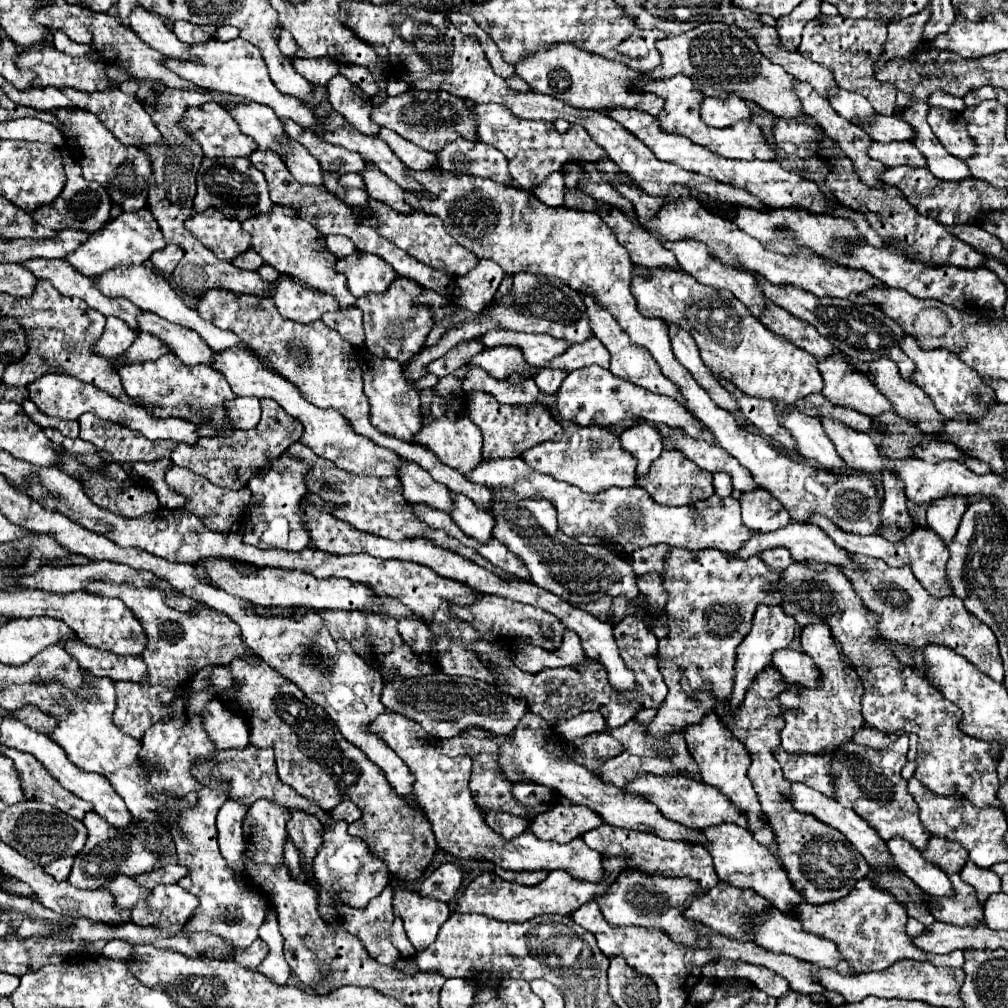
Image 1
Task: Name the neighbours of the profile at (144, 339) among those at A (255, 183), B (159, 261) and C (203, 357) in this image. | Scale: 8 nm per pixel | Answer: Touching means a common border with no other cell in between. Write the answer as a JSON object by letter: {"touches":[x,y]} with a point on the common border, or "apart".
{"A":"apart","B":"apart","C":{"touches":[158,338]}}

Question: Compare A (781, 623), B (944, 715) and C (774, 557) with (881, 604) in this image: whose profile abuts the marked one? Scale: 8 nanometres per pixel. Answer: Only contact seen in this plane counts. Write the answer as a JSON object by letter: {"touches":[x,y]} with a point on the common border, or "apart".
{"A":"apart","B":{"touches":[861,599]},"C":"apart"}

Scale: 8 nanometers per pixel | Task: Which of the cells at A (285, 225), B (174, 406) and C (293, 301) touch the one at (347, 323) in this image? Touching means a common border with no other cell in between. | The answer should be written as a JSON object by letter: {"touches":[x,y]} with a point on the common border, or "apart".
{"A":{"touches":[346,308]},"B":"apart","C":{"touches":[328,311]}}

